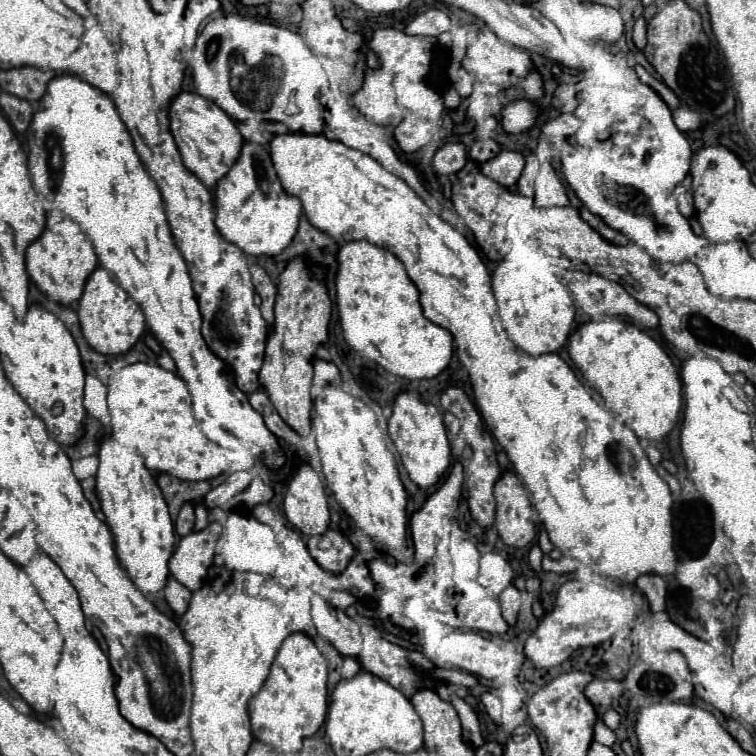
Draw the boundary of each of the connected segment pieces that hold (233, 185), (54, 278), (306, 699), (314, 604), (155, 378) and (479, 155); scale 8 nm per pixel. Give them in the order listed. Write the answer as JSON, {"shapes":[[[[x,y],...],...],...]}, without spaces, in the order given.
{"shapes":[[[[255,143],[243,145],[231,171],[217,183],[215,207],[219,233],[245,255],[255,257],[279,255],[295,237],[301,217],[301,201],[283,191],[269,153]]],[[[63,217],[61,221],[49,219],[49,225],[45,227],[43,235],[29,245],[25,259],[31,281],[47,299],[57,301],[61,305],[71,305],[79,301],[85,289],[85,281],[97,269],[97,255],[93,251],[91,241],[85,237],[85,233],[81,233],[81,227],[67,217]]],[[[293,633],[283,641],[267,681],[249,701],[249,717],[253,737],[283,755],[297,753],[303,739],[313,737],[323,725],[327,717],[327,659],[307,635]]],[[[315,597],[311,601],[311,617],[317,627],[317,635],[327,639],[343,657],[357,657],[361,651],[359,625],[345,615],[345,611],[335,609],[325,599]]],[[[133,363],[113,375],[107,383],[107,405],[113,431],[125,431],[131,437],[135,451],[143,457],[145,467],[149,471],[169,473],[185,481],[203,481],[213,479],[227,469],[225,451],[219,445],[213,445],[213,441],[209,441],[197,427],[197,421],[191,411],[191,397],[185,383],[179,375],[159,367],[157,363]]],[[[481,139],[481,141],[475,141],[475,145],[469,151],[469,157],[475,159],[477,163],[485,163],[485,161],[493,159],[499,151],[501,151],[501,145],[497,141],[493,141],[493,139]]]]}

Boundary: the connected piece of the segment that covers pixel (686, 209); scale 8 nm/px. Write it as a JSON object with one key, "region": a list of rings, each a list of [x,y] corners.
{"region":[[[689,175],[675,187],[675,199],[679,203],[679,211],[685,217],[691,217],[693,215],[693,193],[691,193],[691,177]]]}

